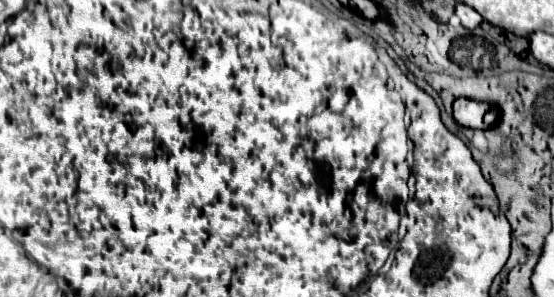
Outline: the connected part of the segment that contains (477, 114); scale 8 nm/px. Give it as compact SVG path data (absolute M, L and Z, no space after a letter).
M468 98L454 100L454 120L466 128L488 128L482 122L482 118L488 110L490 110L490 104L484 104L484 102L474 102Z

